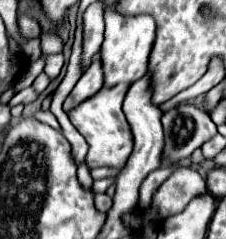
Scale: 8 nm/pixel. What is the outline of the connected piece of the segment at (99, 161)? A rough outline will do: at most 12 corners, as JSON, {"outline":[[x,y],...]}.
{"outline":[[129,85],[101,87],[67,115],[87,165],[125,167],[133,139],[121,111]]}

